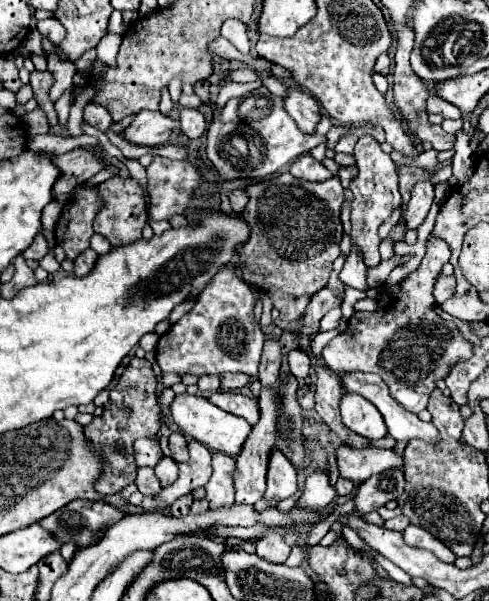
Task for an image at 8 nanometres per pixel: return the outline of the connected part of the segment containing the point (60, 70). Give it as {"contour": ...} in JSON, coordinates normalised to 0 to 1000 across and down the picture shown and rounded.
{"contour":[[[100,87],[100,120],[112,126],[112,140],[104,143],[104,166],[117,166],[137,146],[149,143],[149,123],[157,120],[149,106],[129,106],[112,87]]]}

